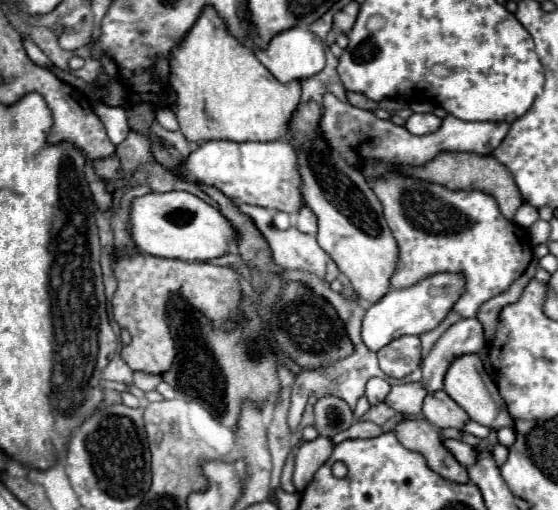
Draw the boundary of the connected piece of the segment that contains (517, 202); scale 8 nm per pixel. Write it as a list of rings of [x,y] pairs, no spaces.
[[[441,152],[425,166],[409,168],[409,176],[415,180],[441,184],[441,186],[453,188],[453,190],[481,190],[497,200],[497,206],[507,220],[513,220],[517,208],[523,204],[511,172],[503,164],[499,164],[493,156],[479,156],[479,154],[467,154],[467,152],[463,152],[463,154],[461,152]]]

